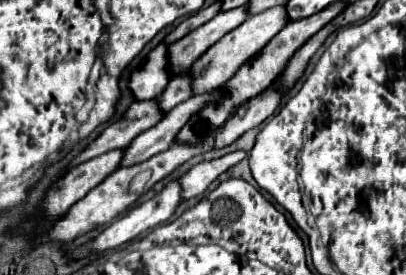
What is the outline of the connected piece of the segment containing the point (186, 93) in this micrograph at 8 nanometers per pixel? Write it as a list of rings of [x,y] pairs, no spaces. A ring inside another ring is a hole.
[[[178,75],[174,77],[166,89],[162,91],[158,103],[160,103],[160,109],[166,113],[170,109],[174,109],[178,103],[182,103],[184,99],[190,97],[190,75]]]

